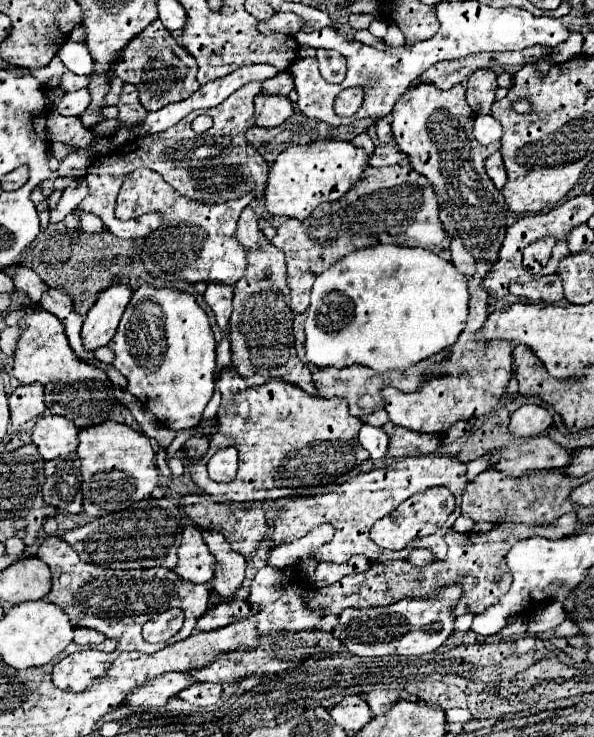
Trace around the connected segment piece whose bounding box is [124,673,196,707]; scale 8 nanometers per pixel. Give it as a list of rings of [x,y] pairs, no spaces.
[[[168,673],[168,675],[160,675],[154,679],[148,679],[146,683],[134,687],[124,701],[130,705],[150,705],[150,707],[162,707],[166,705],[166,701],[174,695],[178,695],[178,691],[182,691],[184,687],[190,687],[192,683],[196,683],[188,673]]]

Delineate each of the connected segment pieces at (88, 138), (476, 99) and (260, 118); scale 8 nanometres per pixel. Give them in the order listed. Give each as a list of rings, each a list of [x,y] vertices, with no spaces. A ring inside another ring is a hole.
[[[58,113],[48,117],[48,137],[50,141],[64,141],[76,147],[88,147],[94,141],[94,133],[84,129],[78,117],[62,117]]]
[[[492,69],[474,71],[468,77],[468,83],[466,83],[468,105],[476,113],[490,113],[490,107],[494,103],[496,87],[498,87],[498,83],[496,83],[496,75],[494,75]]]
[[[256,95],[254,97],[256,107],[256,125],[258,127],[278,127],[286,119],[294,115],[292,103],[284,95]]]

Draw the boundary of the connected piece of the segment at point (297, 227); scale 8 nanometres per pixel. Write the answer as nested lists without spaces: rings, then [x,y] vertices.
[[[366,167],[362,173],[362,181],[358,181],[344,199],[338,199],[334,203],[322,203],[312,211],[312,215],[304,221],[300,219],[286,219],[284,225],[278,227],[276,237],[272,239],[272,245],[284,251],[286,255],[287,284],[292,293],[292,311],[304,313],[310,305],[310,291],[314,279],[324,273],[332,263],[338,263],[346,253],[352,253],[356,249],[372,247],[378,243],[392,243],[402,247],[422,247],[438,257],[450,261],[448,251],[448,233],[442,229],[442,223],[438,219],[438,207],[436,207],[436,193],[428,187],[428,181],[422,175],[416,175],[410,167],[382,167],[372,169]]]

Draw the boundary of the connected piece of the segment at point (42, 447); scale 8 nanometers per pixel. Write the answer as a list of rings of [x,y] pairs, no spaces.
[[[46,415],[38,419],[32,433],[32,441],[38,447],[38,453],[44,457],[44,461],[50,461],[76,451],[78,431],[70,419]]]

